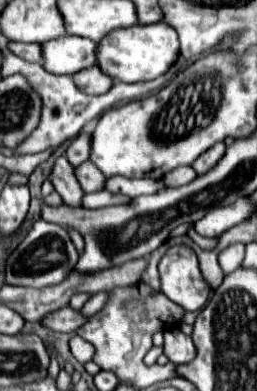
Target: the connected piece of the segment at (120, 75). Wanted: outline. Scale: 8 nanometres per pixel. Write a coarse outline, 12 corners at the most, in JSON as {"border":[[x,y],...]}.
{"border":[[160,21],[112,31],[98,67],[152,81],[174,65],[178,33]]}

